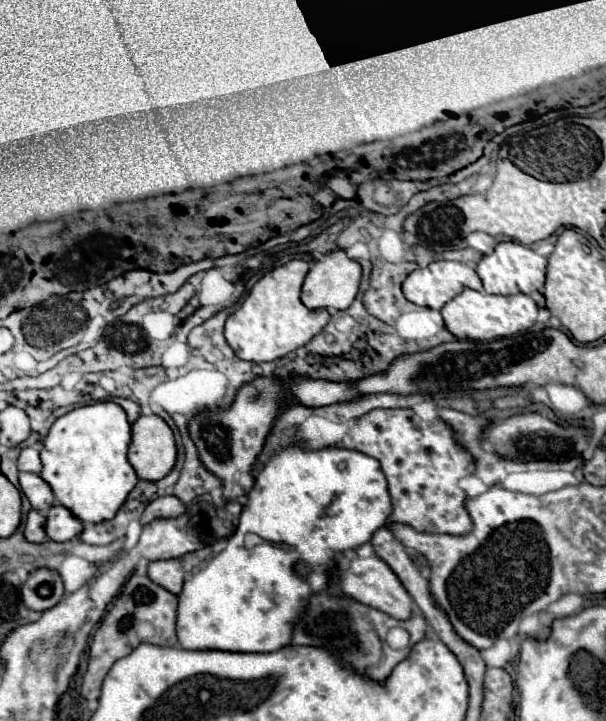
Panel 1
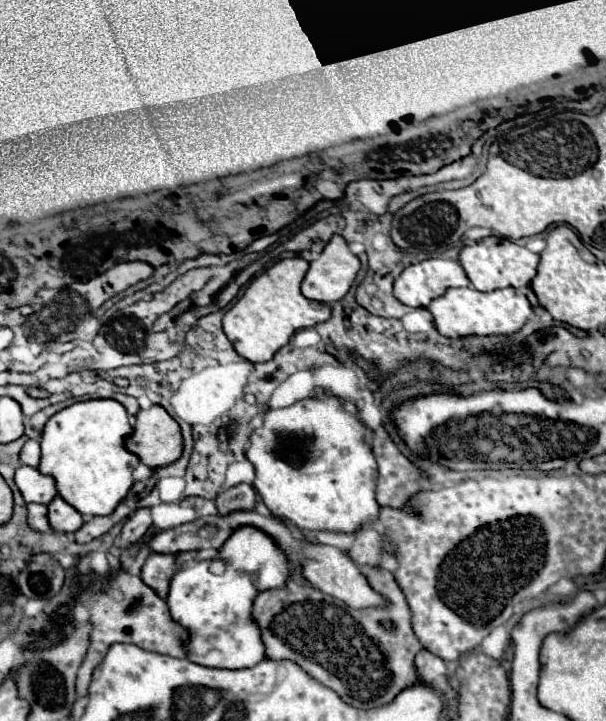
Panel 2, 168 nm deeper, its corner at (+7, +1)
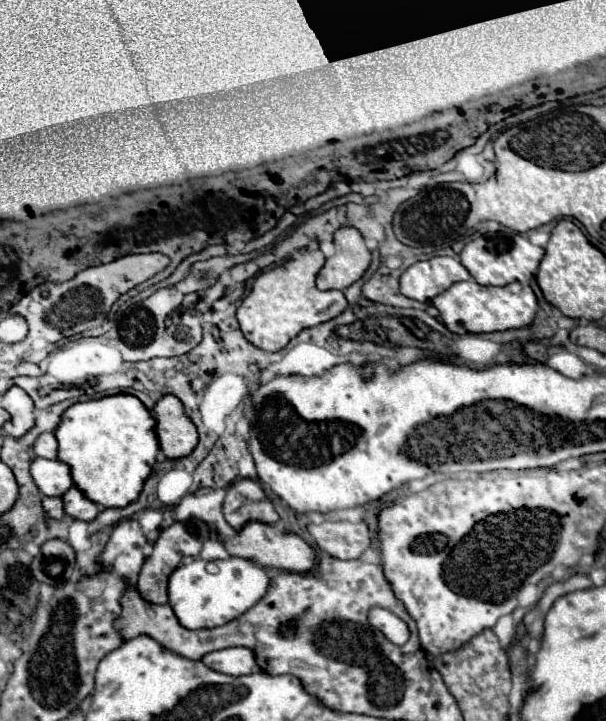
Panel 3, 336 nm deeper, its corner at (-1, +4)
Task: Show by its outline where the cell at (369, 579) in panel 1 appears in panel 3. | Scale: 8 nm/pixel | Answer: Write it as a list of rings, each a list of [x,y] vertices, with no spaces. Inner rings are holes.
[[[249,522],[247,526],[243,526],[241,532],[237,532],[235,538],[229,538],[225,544],[231,556],[241,556],[245,560],[255,562],[257,566],[271,566],[289,572],[309,572],[317,564],[315,552],[303,538],[299,538],[297,534],[277,534],[273,526],[261,522]]]

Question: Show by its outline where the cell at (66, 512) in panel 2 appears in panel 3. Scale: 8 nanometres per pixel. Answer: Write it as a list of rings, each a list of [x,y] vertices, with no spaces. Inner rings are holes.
[[[71,486],[67,494],[63,494],[63,504],[65,504],[65,514],[75,520],[89,522],[99,514],[99,506],[91,502],[77,486]]]

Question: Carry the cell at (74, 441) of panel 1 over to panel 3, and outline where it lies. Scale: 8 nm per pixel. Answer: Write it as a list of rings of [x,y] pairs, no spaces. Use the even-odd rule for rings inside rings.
[[[115,394],[99,400],[77,402],[63,412],[61,424],[55,430],[59,442],[59,460],[71,466],[73,482],[75,486],[79,486],[79,490],[83,490],[87,498],[91,498],[95,504],[103,508],[123,508],[141,494],[143,484],[155,464],[159,452],[159,438],[155,432],[155,424],[157,422],[153,414],[145,408],[145,404],[137,396],[131,394]]]

